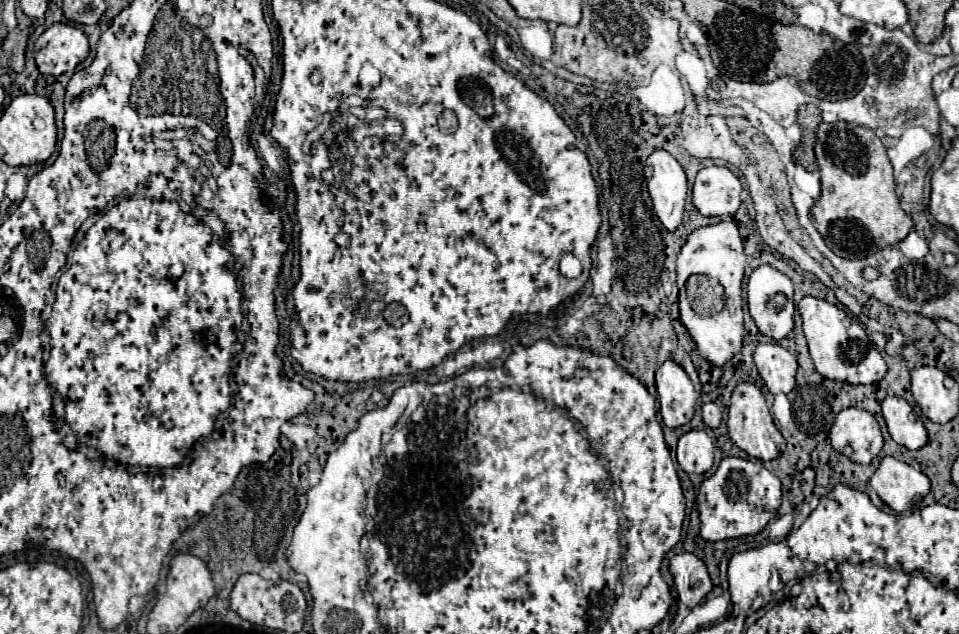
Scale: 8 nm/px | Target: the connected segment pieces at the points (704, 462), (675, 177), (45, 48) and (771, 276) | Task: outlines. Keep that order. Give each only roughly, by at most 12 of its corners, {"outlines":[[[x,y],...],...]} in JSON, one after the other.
{"outlines":[[[689,431],[677,443],[687,473],[713,467],[715,445],[705,431]],[[655,149],[645,181],[657,217],[677,229],[687,197],[681,163]],[[51,25],[35,43],[45,75],[73,71],[87,57],[87,35]],[[757,267],[747,305],[757,329],[779,341],[793,329],[793,283]]]}

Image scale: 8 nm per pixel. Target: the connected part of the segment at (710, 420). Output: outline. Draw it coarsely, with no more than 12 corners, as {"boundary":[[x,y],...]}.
{"boundary":[[715,403],[703,405],[703,423],[719,427],[723,413]]}

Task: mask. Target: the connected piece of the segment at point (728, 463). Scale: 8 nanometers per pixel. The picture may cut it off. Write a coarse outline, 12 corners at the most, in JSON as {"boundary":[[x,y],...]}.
{"boundary":[[725,457],[697,497],[705,541],[759,533],[781,505],[763,463]]}

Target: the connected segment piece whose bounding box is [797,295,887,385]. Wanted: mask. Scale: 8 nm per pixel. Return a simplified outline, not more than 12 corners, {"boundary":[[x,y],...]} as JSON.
{"boundary":[[803,297],[811,359],[823,377],[875,383],[887,365],[865,329]]}

